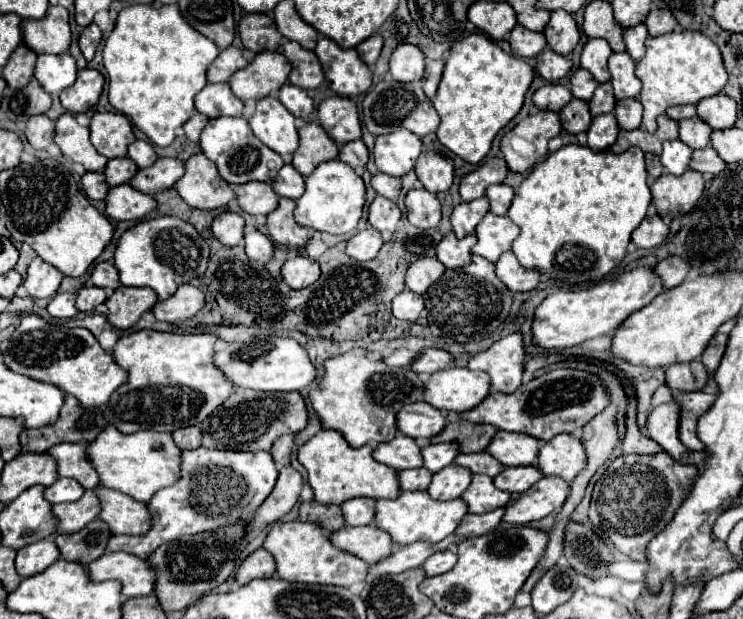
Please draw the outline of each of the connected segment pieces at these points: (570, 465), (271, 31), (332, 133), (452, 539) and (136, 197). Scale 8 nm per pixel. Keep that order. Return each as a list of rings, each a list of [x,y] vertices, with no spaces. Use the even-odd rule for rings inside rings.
[[[557,435],[539,447],[539,469],[543,475],[559,475],[565,481],[573,481],[581,469],[585,469],[585,445],[581,445],[581,437],[573,435]]]
[[[245,13],[239,21],[239,37],[243,47],[251,49],[253,53],[281,47],[281,33],[277,31],[273,17],[267,13]]]
[[[347,97],[323,99],[317,111],[319,111],[319,123],[337,145],[345,145],[361,137],[357,107],[351,99]]]
[[[449,535],[445,541],[437,543],[437,545],[429,545],[427,541],[417,541],[413,545],[403,545],[403,547],[397,547],[395,553],[391,557],[387,557],[385,561],[377,563],[375,567],[369,569],[369,573],[377,573],[377,575],[385,575],[385,573],[403,573],[407,569],[413,569],[413,567],[421,567],[425,563],[427,557],[431,557],[433,553],[441,551],[441,549],[447,549],[451,545],[457,545],[461,539],[453,535]]]
[[[127,183],[109,189],[105,203],[107,217],[115,221],[135,221],[155,209],[155,199],[151,195],[145,195]]]

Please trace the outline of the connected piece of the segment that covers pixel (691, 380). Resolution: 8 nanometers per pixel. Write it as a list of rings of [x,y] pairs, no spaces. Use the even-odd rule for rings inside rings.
[[[689,363],[689,365],[671,365],[665,371],[667,385],[673,391],[695,391],[695,389],[701,389],[701,387],[695,387],[697,385],[695,371],[697,371],[695,363]]]

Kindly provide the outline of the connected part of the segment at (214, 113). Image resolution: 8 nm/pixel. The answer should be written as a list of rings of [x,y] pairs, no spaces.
[[[207,83],[195,97],[195,109],[207,117],[241,117],[243,103],[233,95],[227,83]]]

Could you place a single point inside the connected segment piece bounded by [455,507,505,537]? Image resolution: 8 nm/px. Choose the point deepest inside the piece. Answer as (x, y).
(472, 524)

